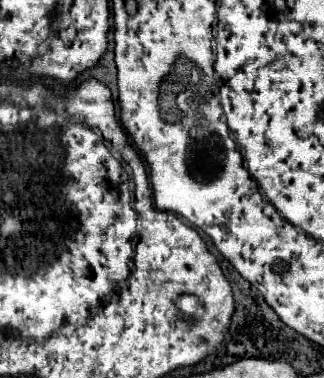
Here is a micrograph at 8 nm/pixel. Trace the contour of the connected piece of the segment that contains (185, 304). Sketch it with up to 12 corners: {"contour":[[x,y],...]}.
{"contour":[[180,296],[178,310],[194,316],[198,308],[196,296]]}

